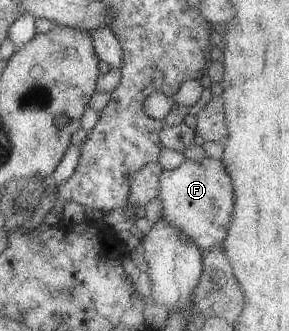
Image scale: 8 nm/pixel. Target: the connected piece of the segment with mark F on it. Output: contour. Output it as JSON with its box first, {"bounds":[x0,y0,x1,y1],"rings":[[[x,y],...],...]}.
{"bounds":[157,156,233,252],"rings":[[[207,156],[200,162],[185,159],[177,168],[161,170],[157,198],[163,207],[161,219],[193,239],[201,252],[221,244],[225,238],[225,226],[233,204],[233,188],[221,160]]]}

